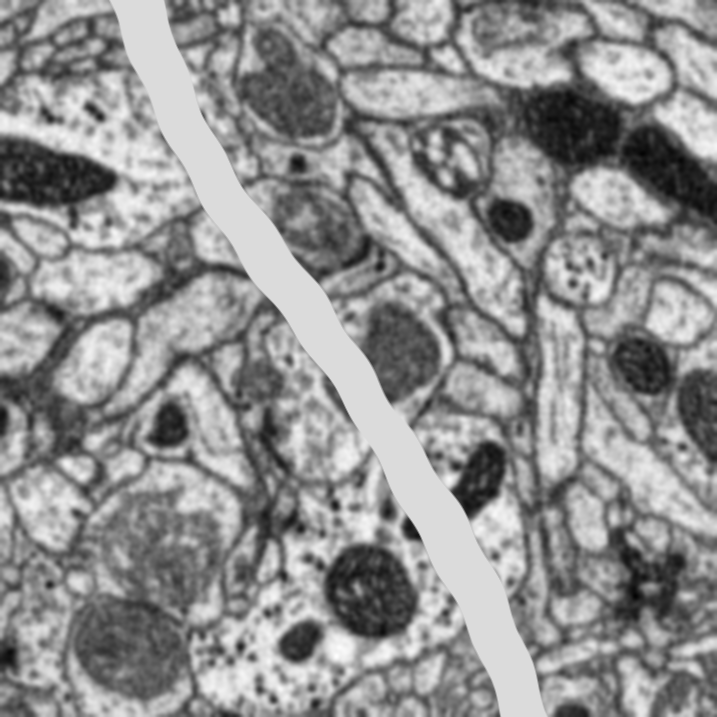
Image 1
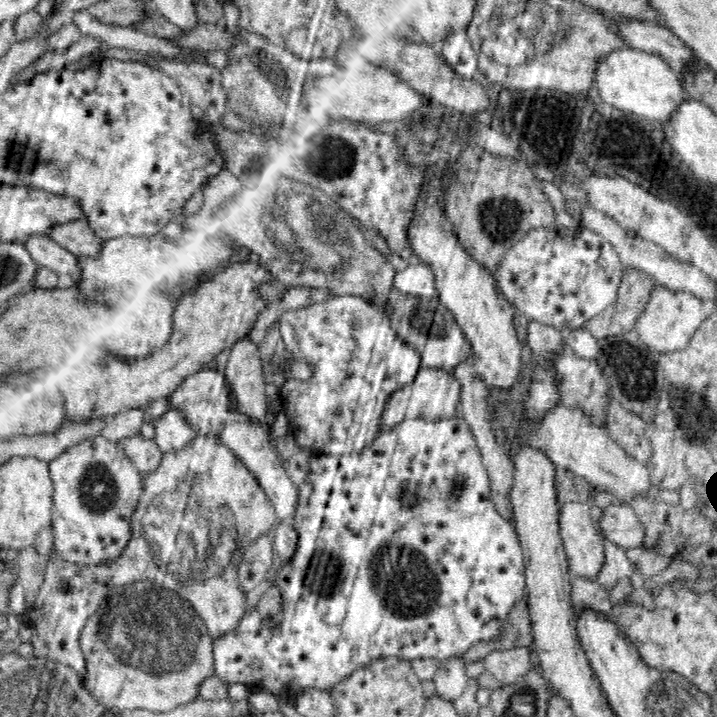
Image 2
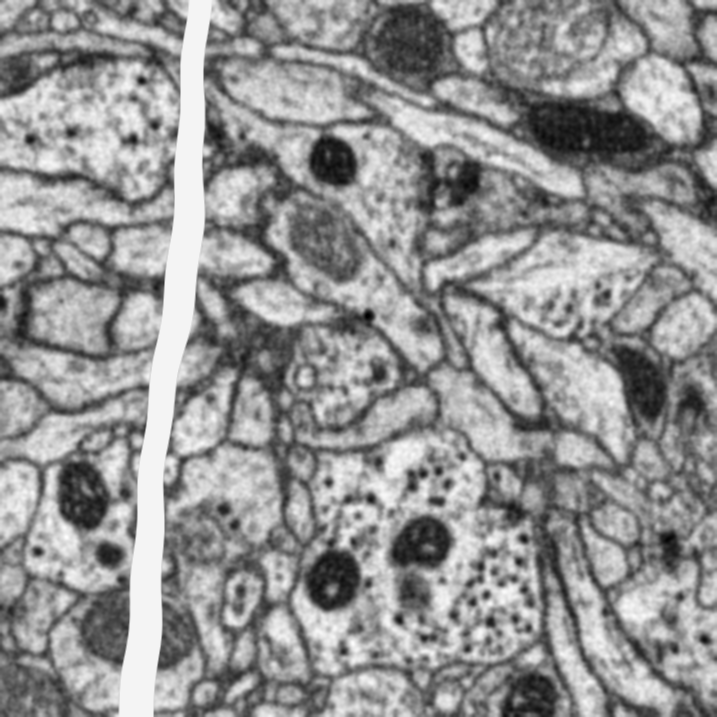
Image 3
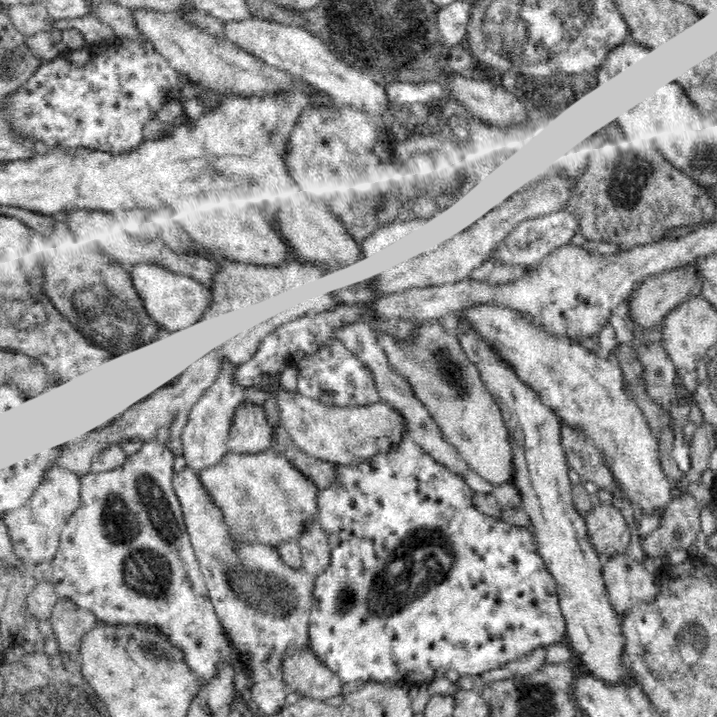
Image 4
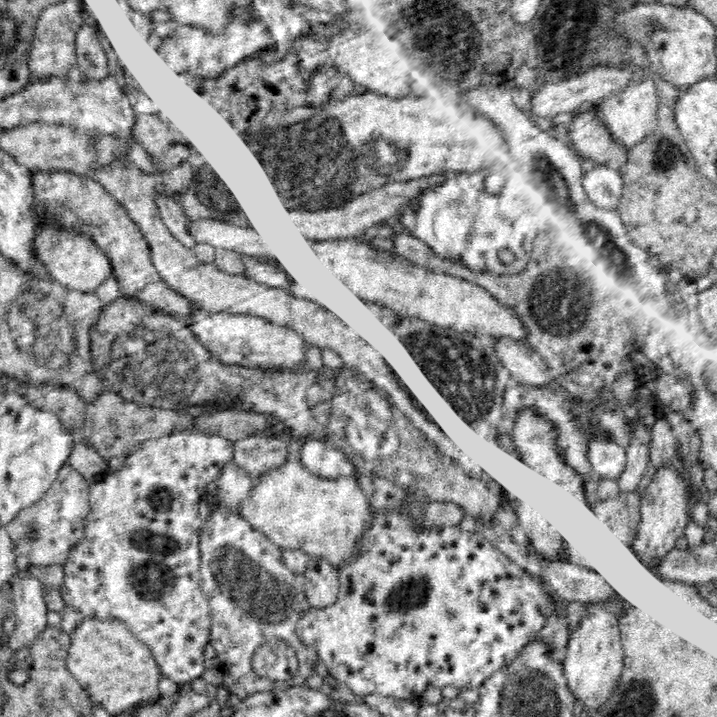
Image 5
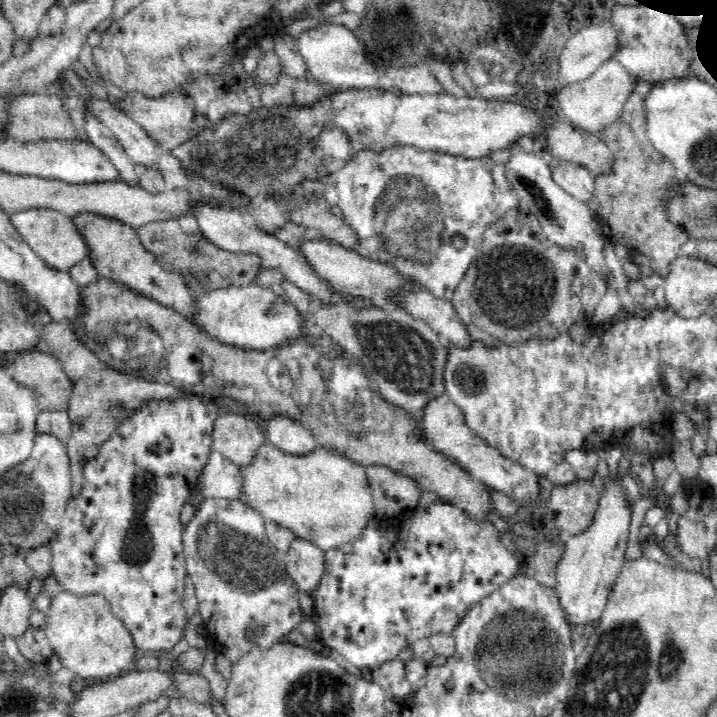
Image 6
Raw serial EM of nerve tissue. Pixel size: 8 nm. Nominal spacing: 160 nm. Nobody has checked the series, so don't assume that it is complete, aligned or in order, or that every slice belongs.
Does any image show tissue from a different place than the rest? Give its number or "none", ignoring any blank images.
none

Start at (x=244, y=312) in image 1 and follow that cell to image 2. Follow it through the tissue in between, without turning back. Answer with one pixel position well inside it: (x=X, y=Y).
(x=95, y=382)

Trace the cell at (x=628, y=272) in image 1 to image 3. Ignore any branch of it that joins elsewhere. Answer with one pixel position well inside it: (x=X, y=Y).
(x=668, y=281)

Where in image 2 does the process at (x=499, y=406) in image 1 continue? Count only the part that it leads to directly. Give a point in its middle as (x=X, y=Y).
(x=433, y=395)

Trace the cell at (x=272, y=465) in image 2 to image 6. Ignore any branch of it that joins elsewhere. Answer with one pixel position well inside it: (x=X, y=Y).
(x=305, y=564)

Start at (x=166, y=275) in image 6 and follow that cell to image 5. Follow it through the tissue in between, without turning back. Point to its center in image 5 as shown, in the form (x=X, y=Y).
(x=79, y=201)

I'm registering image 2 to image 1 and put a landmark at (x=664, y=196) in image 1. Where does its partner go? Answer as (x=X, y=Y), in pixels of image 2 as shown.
(x=654, y=198)

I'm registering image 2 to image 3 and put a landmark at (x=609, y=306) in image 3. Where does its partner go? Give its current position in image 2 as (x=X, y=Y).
(x=601, y=299)

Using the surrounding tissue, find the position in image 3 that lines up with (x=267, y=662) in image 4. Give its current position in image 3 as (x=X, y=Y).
(x=253, y=636)

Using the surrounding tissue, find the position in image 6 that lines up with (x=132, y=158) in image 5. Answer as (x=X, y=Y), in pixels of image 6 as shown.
(x=98, y=137)

